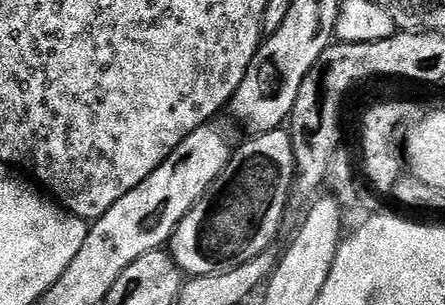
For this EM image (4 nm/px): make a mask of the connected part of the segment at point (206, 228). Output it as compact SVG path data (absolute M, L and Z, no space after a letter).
M279 130L276 132L264 132L261 134L254 134L249 137L250 141L247 144L238 144L235 147L234 154L231 156L226 168L216 178L216 182L209 190L207 190L200 198L200 202L196 202L196 206L192 206L192 210L180 222L180 226L174 232L173 238L170 239L168 251L175 262L178 263L179 268L187 277L203 276L204 274L216 274L224 270L232 270L236 266L244 266L244 262L252 262L252 258L256 258L256 254L260 254L266 248L271 247L275 243L274 239L278 236L278 231L282 228L282 215L288 212L288 205L290 202L290 190L294 187L294 177L296 169L294 167L294 147L290 141L290 133L286 130Z

